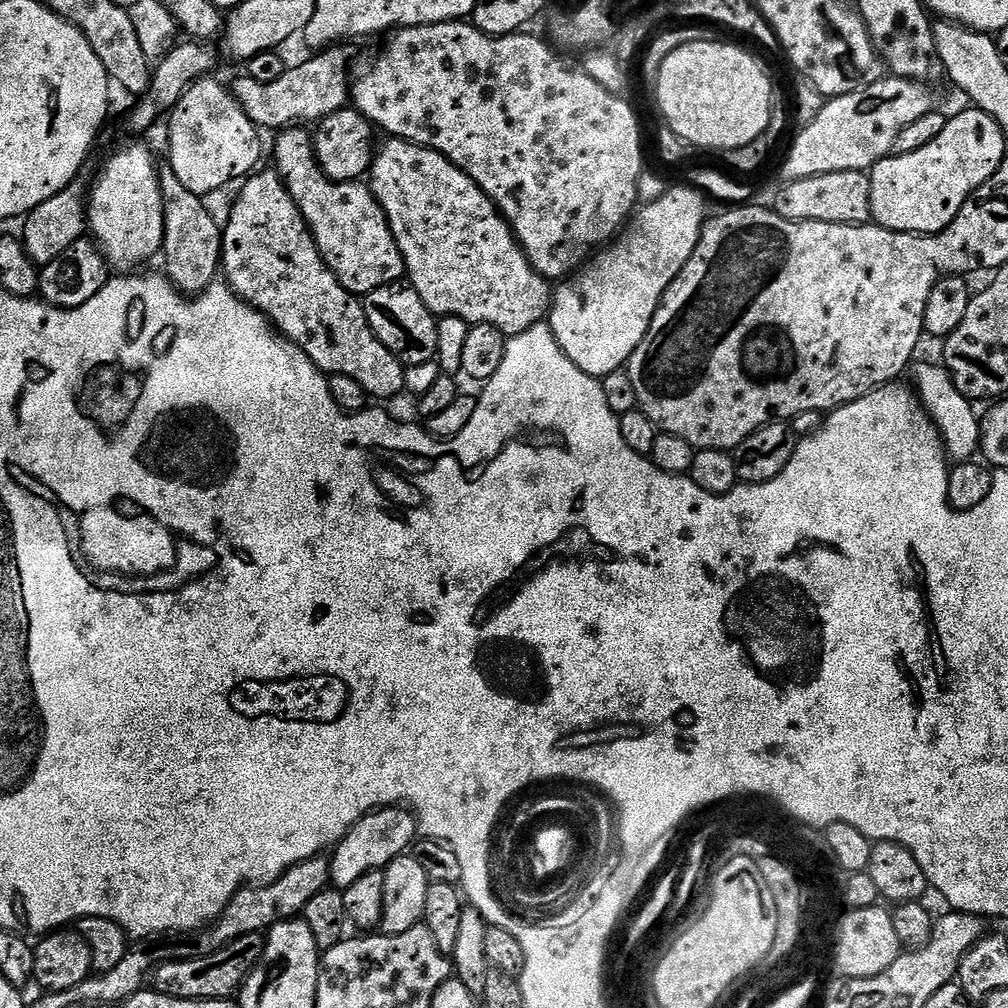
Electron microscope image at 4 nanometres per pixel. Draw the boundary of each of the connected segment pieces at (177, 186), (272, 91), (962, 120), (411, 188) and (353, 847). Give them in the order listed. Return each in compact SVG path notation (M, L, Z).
M161 163L158 171L164 211L163 271L177 292L189 298L198 296L217 281L221 271L220 251L224 237L222 224L208 213L208 208L204 205L207 203L201 197L195 196L193 192L186 190L186 186L182 186L182 182L178 182L178 174L174 174L171 164Z
M332 46L313 55L316 56L313 60L304 60L293 68L292 65L285 67L282 78L274 78L274 82L254 82L254 78L240 74L230 84L230 91L250 118L250 122L261 130L315 125L349 103L348 63L352 56L344 48L347 47Z
M968 106L965 112L960 112L949 119L947 126L930 142L930 146L922 146L922 150L914 150L914 154L902 154L884 157L872 165L870 175L870 206L872 220L882 228L891 232L919 232L935 234L943 230L962 210L974 190L978 190L996 173L998 166L1006 158L1004 152L1006 133L985 112L975 106Z
M388 138L385 141L373 155L366 183L386 214L394 242L404 259L407 283L418 290L432 315L457 316L469 326L489 324L508 338L541 323L552 307L553 285L532 268L512 228L492 205L492 199L441 152L406 140Z
M393 806L377 808L375 812L364 816L347 832L331 853L328 874L331 883L343 890L354 886L362 874L379 872L387 868L394 858L405 855L411 849L418 836L415 815L407 807Z

